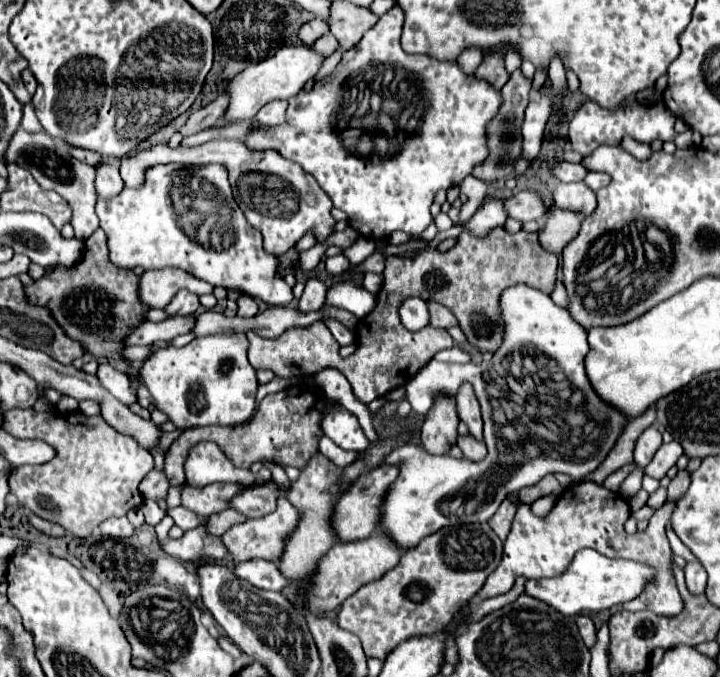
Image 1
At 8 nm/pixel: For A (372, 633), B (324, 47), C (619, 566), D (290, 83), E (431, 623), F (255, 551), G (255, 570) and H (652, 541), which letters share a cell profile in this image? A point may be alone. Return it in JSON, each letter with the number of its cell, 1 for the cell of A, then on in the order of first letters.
{"A":1,"B":2,"C":3,"D":4,"E":1,"F":5,"G":6,"H":7}

